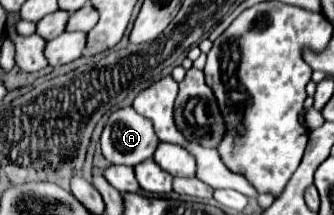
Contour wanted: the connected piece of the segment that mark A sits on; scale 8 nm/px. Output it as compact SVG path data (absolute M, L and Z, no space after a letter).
M126 107L110 115L100 143L106 161L136 167L154 155L160 141L150 121L138 117L132 107Z

